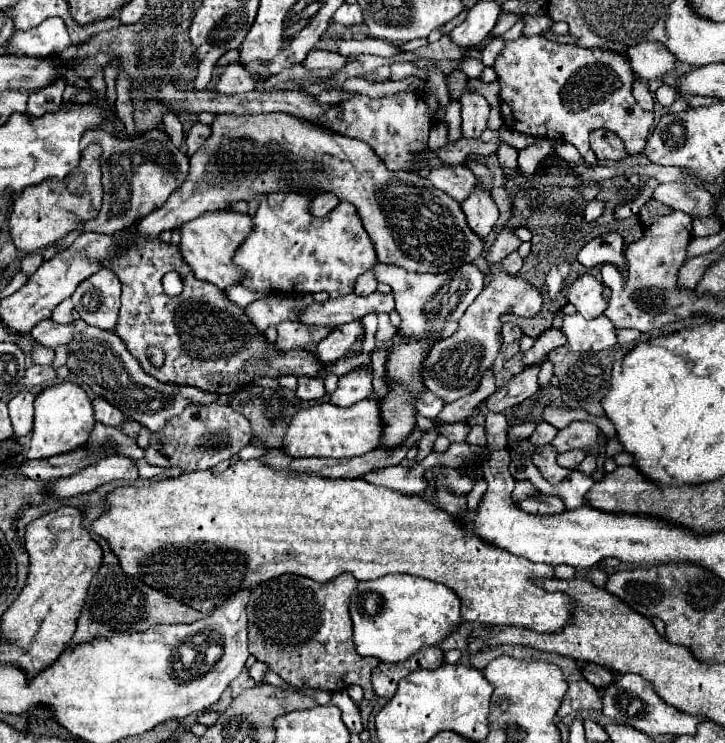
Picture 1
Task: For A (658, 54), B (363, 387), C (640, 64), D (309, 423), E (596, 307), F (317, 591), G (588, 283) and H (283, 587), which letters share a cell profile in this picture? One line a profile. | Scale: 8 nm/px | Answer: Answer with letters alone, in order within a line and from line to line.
A C
B
D
E G
F H

